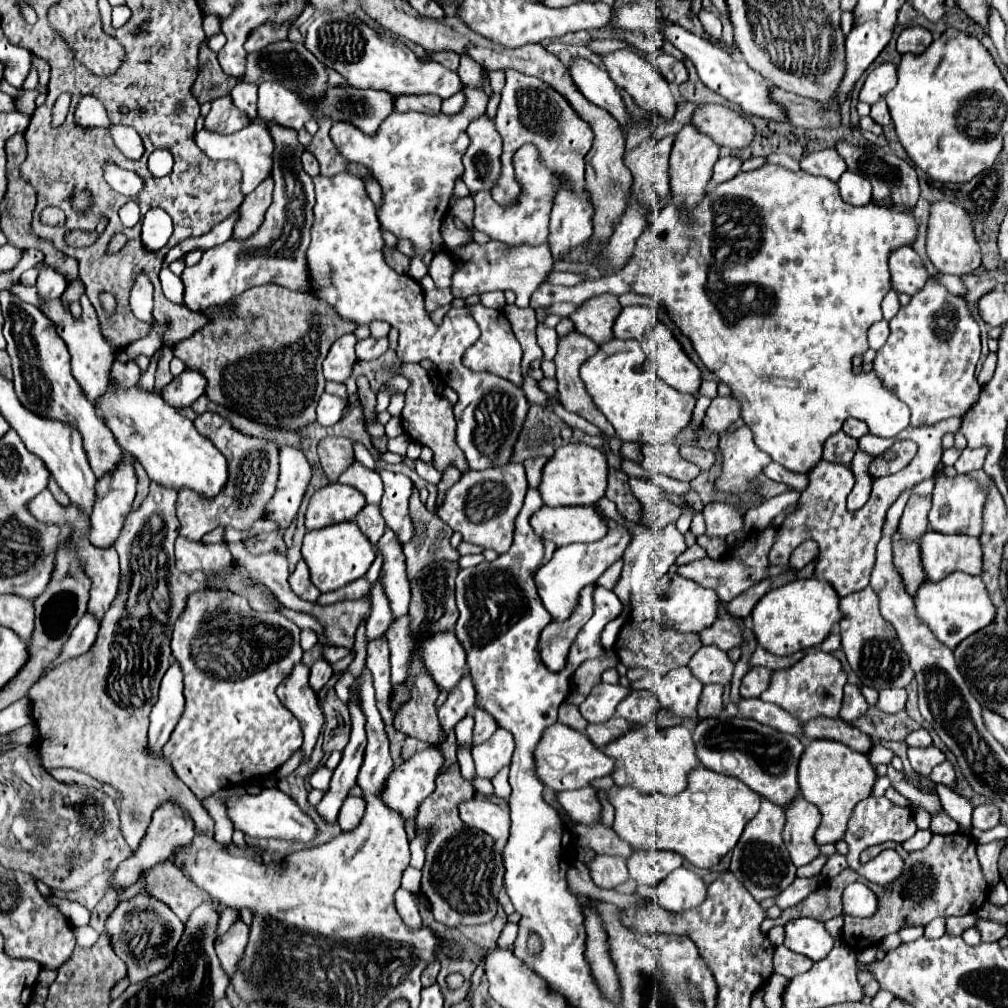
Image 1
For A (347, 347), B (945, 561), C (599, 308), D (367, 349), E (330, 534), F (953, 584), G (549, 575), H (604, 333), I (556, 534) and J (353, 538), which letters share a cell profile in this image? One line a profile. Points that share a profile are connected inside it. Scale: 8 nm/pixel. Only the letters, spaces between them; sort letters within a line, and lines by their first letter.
A
B
C H
D
E J
F
G
I

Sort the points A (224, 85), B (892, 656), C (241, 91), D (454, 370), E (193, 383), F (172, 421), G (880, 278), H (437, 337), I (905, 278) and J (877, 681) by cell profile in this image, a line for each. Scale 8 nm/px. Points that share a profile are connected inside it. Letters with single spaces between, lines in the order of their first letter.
A
B J
C
D H
E
F
G
I

